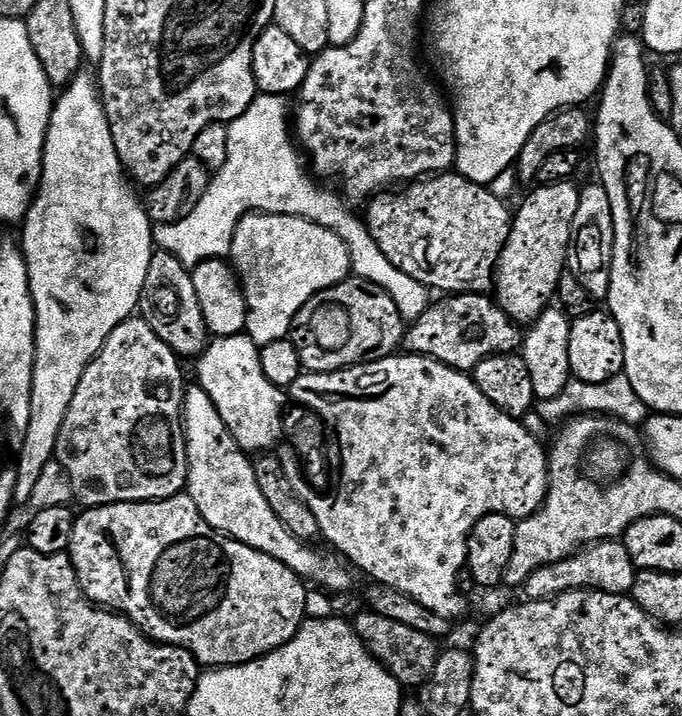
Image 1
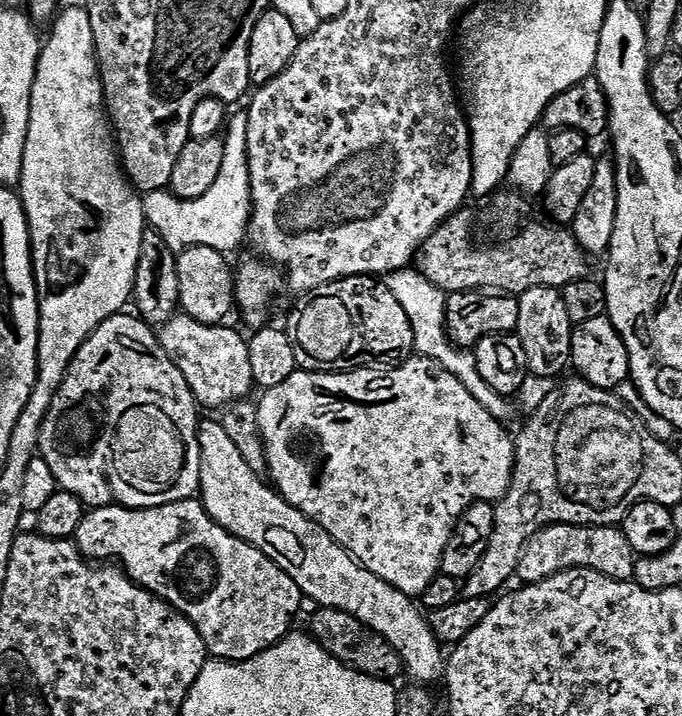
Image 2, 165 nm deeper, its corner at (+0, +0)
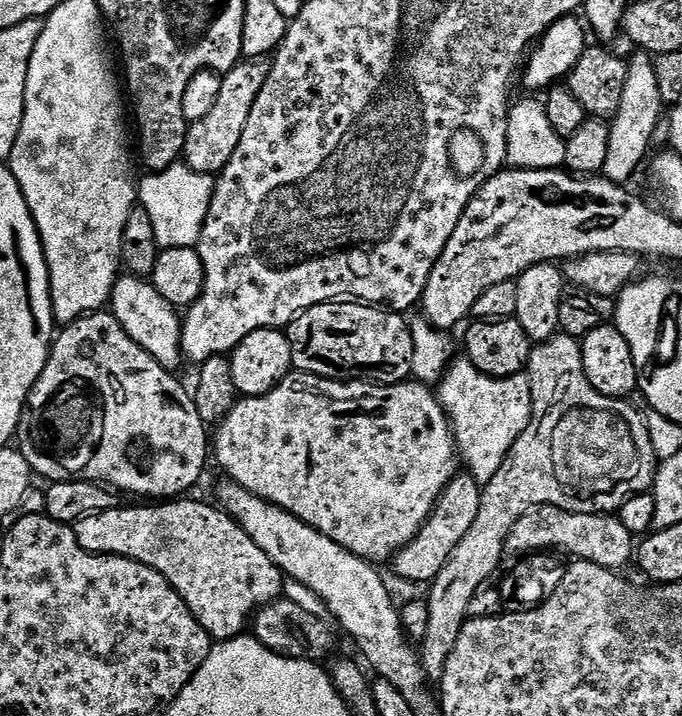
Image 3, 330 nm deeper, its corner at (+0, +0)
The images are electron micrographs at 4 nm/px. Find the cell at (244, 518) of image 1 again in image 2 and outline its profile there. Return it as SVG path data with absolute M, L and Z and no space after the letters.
M201 419L198 424L200 437L199 499L216 524L222 525L231 536L254 546L270 562L274 562L299 586L303 595L314 598L322 608L342 610L358 622L376 632L402 658L406 676L421 686L440 684L444 678L446 652L432 628L428 616L416 609L413 597L394 590L382 578L370 574L358 561L353 560L341 544L335 544L309 516L303 516L297 508L290 506L275 487L269 486L261 477L246 466L242 453L234 447L234 441L226 434L219 419Z

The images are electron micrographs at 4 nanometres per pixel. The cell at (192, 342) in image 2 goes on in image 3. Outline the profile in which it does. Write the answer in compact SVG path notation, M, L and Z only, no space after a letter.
M131 274L121 275L112 288L110 311L122 330L126 330L126 334L130 334L130 338L146 350L146 354L150 354L164 368L176 370L182 361L182 320L178 309L166 302L151 282Z

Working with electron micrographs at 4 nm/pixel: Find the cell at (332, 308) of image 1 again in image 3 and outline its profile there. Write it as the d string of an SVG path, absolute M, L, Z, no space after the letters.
M329 302L319 304L296 317L286 329L290 342L292 366L297 372L309 372L325 380L360 382L365 378L376 378L384 368L384 384L402 384L412 375L414 342L409 321L399 312L385 310L363 302Z

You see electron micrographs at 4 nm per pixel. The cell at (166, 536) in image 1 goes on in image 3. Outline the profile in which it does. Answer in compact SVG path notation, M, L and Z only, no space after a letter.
M176 498L171 502L156 502L153 508L119 508L113 506L105 510L105 512L96 512L93 516L84 516L81 520L77 520L74 527L76 529L76 537L78 542L88 552L99 552L105 556L125 556L131 560L142 562L146 566L150 566L154 570L158 570L158 574L162 574L162 578L166 578L166 582L170 582L170 586L179 594L186 602L186 606L190 610L190 614L194 614L194 618L208 631L213 641L233 640L234 637L241 635L245 631L244 628L249 627L250 621L255 617L256 613L267 604L274 604L281 599L286 583L286 577L281 572L280 567L271 560L266 553L258 547L250 538L250 534L246 534L246 530L242 530L240 525L228 515L227 512L219 507L211 508L208 504L203 504L200 500L188 500L192 498Z

